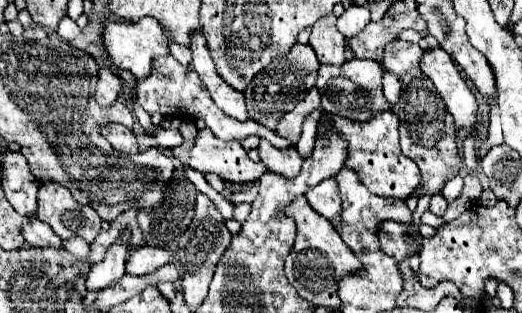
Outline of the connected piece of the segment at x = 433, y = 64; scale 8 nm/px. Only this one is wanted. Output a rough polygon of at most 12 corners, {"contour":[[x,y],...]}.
{"contour":[[438,46],[420,58],[458,128],[476,122],[476,96]]}

